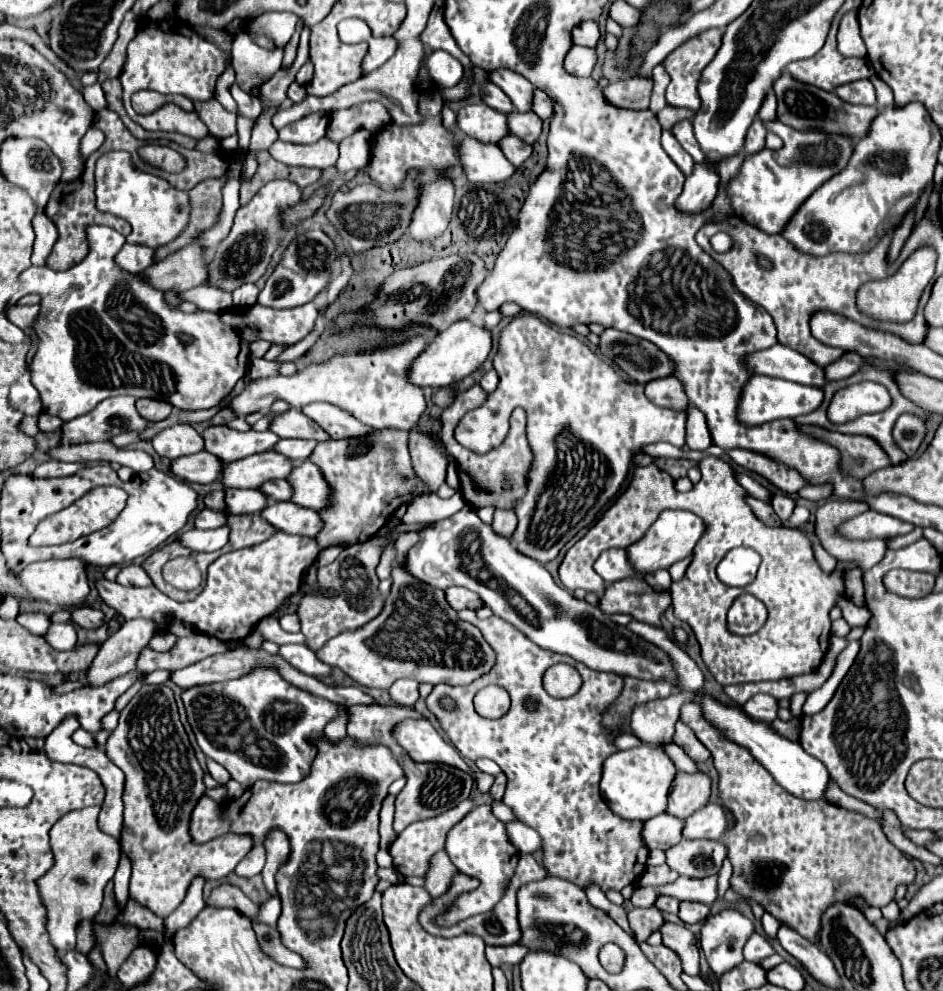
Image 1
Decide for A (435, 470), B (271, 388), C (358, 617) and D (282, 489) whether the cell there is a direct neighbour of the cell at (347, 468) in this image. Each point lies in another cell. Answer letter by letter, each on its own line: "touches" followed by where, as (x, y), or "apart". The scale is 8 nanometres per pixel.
A: touches (412, 465)
B: touches (392, 427)
C: touches (362, 541)
D: apart

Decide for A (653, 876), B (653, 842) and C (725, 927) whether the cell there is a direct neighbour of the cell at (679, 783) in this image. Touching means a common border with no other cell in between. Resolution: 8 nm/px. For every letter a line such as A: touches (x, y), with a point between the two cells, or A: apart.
A: apart
B: touches (675, 816)
C: apart

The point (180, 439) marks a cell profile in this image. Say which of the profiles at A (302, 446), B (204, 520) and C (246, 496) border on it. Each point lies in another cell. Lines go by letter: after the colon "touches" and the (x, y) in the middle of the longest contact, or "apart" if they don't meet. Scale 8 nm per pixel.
A: apart
B: apart
C: apart

